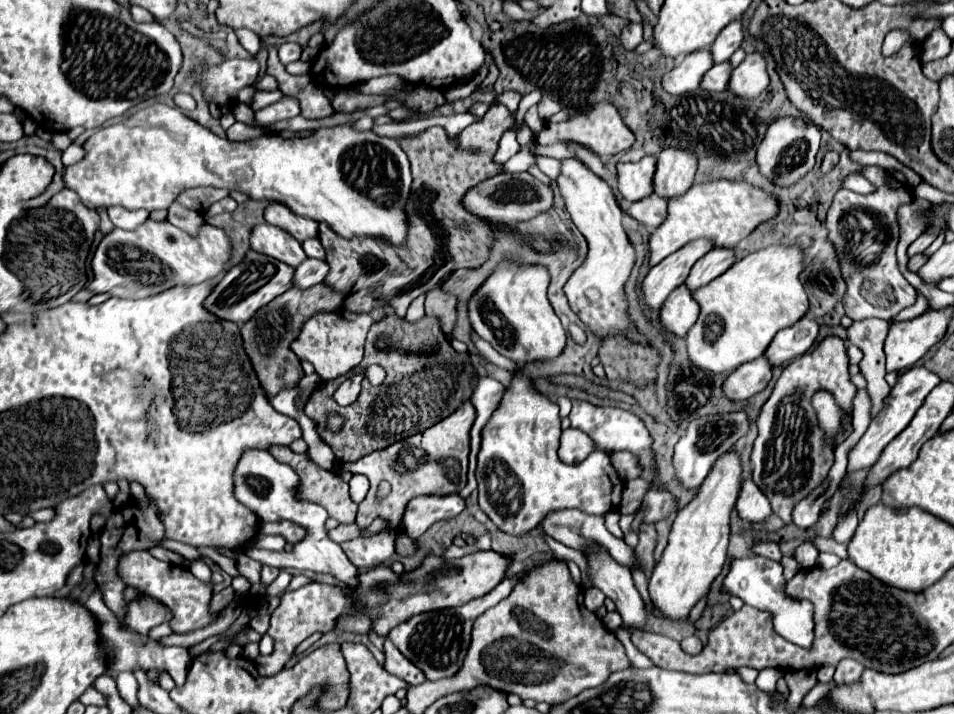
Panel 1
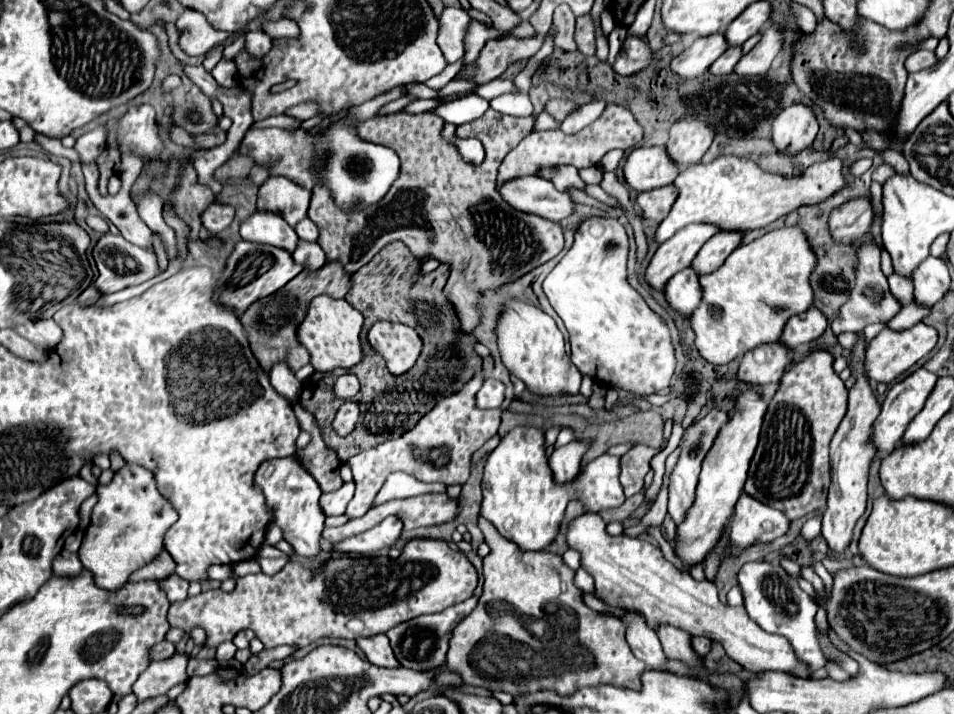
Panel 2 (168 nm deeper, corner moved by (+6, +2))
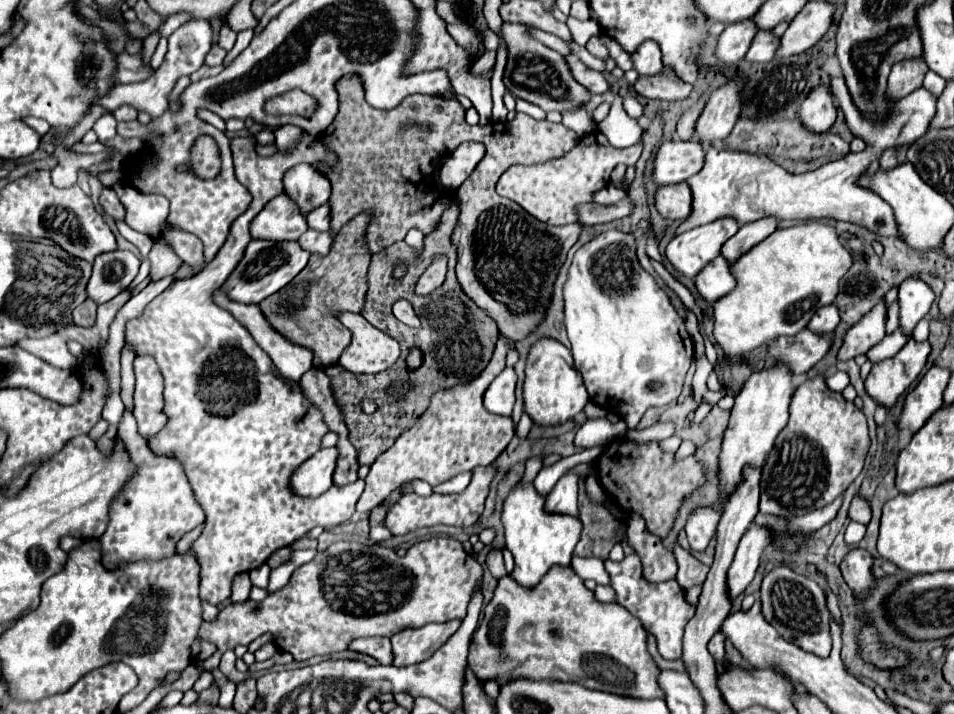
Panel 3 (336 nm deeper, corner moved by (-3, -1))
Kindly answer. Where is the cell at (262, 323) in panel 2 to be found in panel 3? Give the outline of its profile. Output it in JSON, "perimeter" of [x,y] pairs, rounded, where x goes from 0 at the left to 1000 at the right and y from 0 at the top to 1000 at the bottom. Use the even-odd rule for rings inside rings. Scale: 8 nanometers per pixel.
{"perimeter":[[[376,300],[370,305],[349,336],[347,353],[343,359],[326,359],[322,375],[318,375],[318,381],[309,387],[301,403],[295,403],[288,409],[288,415],[271,426],[280,451],[295,471],[328,493],[330,515],[345,515],[353,510],[360,487],[368,476],[368,468],[362,459],[355,459],[355,451],[349,445],[349,440],[355,434],[376,437],[381,431],[385,409],[385,375],[389,370],[389,359],[383,347],[385,311],[387,300]]]}

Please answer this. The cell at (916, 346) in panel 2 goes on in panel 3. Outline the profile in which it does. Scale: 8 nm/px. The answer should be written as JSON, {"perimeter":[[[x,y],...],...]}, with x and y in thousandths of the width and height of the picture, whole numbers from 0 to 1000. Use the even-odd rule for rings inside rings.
{"perimeter":[[[953,476],[938,499],[915,510],[907,543],[926,569],[936,569],[940,557],[961,532],[976,496],[976,482]]]}

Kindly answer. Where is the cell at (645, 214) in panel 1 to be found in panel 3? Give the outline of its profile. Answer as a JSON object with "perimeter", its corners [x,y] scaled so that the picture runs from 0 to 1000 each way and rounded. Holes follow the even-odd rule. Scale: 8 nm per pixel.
{"perimeter":[[[720,258],[693,261],[687,272],[687,291],[695,305],[718,308],[724,297],[724,266]]]}

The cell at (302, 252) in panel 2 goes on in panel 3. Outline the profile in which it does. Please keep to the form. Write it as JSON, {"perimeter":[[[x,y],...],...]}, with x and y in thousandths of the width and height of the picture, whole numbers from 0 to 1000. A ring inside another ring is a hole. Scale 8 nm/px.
{"perimeter":[[[322,322],[316,333],[313,333],[313,342],[318,350],[326,353],[326,356],[334,356],[334,359],[343,359],[345,350],[347,350],[347,342],[349,342],[349,333],[347,333],[347,325],[330,325],[330,322]]]}

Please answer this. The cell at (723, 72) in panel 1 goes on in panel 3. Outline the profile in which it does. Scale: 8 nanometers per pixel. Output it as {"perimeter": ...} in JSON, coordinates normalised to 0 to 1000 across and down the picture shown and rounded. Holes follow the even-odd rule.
{"perimeter":[[[794,45],[781,76],[781,84],[783,87],[806,87],[810,81],[814,62],[817,62],[817,53],[810,53],[808,45]]]}

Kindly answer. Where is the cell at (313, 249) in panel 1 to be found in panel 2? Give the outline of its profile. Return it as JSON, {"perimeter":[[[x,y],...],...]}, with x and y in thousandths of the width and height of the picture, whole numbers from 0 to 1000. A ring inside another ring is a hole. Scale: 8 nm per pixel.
{"perimeter":[[[323,304],[317,307],[308,321],[310,321],[312,332],[319,335],[319,338],[331,338],[331,335],[333,335],[333,318],[331,318],[329,310],[325,310]]]}

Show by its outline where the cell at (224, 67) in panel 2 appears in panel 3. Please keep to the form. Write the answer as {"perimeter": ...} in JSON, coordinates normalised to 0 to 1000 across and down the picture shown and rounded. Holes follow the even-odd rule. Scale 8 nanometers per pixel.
{"perimeter":[[[253,42],[253,45],[248,48],[248,59],[246,59],[244,70],[238,73],[238,78],[236,78],[236,84],[234,84],[234,92],[236,92],[236,95],[238,95],[238,92],[261,64],[263,53],[265,53],[265,42]]]}

